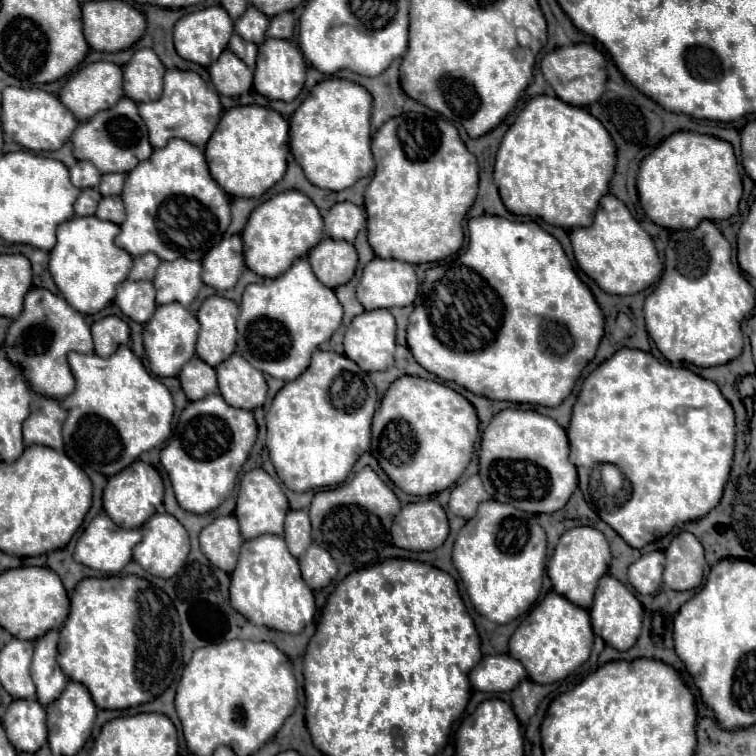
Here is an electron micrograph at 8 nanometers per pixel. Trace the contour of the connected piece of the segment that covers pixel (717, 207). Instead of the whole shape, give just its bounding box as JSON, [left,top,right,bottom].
[637,132,743,230]

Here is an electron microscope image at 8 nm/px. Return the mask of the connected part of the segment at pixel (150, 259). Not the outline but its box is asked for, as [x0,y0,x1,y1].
[129,254,159,280]

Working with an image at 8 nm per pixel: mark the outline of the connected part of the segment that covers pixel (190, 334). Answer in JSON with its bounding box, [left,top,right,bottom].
[143,302,199,378]

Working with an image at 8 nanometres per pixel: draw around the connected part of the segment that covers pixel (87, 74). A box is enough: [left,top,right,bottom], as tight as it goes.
[59,62,123,120]

